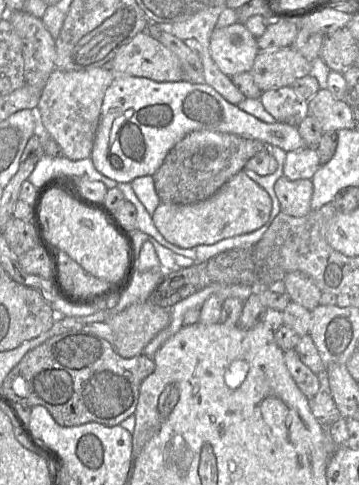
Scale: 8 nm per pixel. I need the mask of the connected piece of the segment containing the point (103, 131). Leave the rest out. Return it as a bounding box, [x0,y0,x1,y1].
[90,75,305,183]

